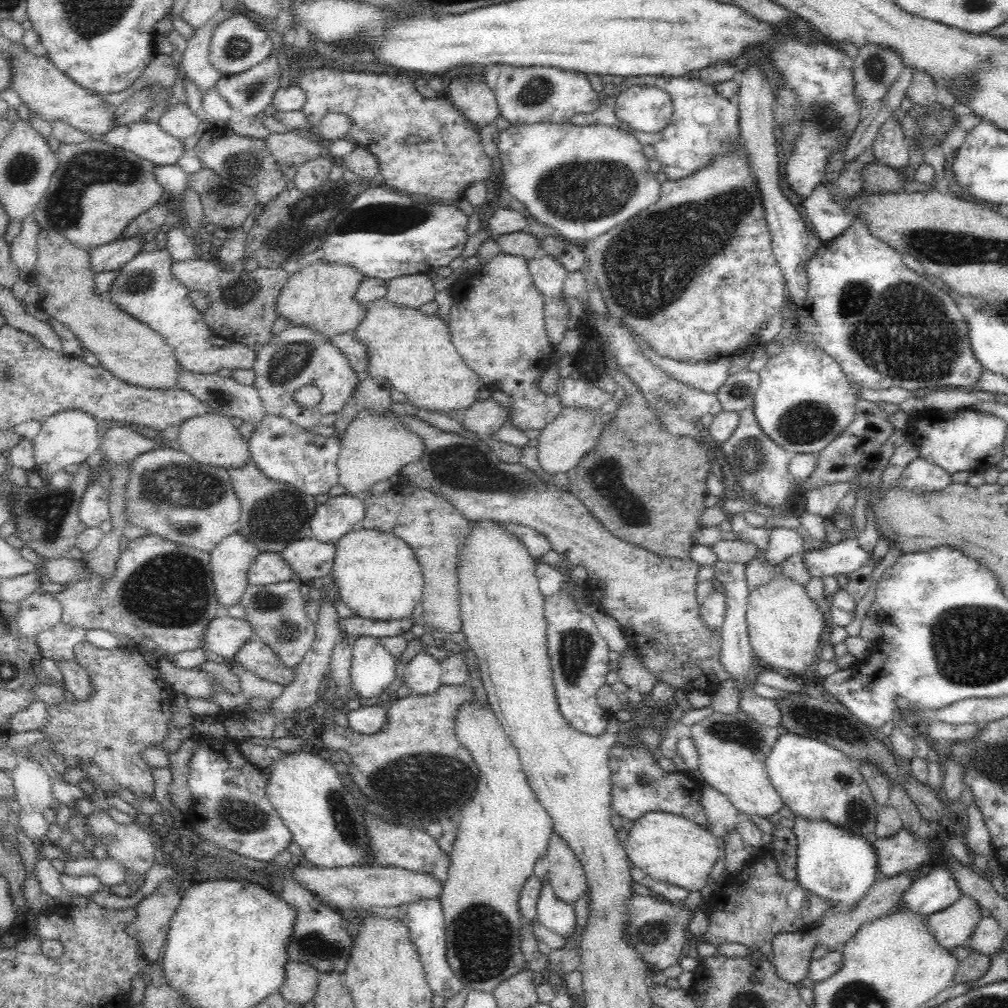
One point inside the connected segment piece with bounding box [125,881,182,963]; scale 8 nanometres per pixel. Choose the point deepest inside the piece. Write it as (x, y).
(153, 912)

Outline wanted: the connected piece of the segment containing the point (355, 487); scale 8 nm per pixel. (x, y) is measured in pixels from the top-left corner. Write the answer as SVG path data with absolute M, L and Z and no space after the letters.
M367 410L360 412L340 440L337 471L339 484L346 489L345 494L348 496L362 497L373 490L377 481L398 474L401 466L415 461L421 455L423 444L420 437L404 428L389 414L390 411L384 414L371 414Z

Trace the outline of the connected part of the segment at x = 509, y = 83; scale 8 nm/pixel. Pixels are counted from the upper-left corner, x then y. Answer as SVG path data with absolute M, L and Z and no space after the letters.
M490 66L484 72L486 85L496 96L499 115L512 126L522 124L568 124L576 115L589 115L601 108L601 98L590 87L587 76L575 71L562 71L556 68L529 67L514 68L512 66Z

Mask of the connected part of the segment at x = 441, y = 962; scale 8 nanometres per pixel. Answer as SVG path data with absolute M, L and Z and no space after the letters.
M439 896L417 898L411 902L407 908L406 925L409 928L410 940L415 944L422 961L426 980L433 992L448 999L464 989L461 980L452 974L445 959L446 925L444 925L444 907L440 903Z

